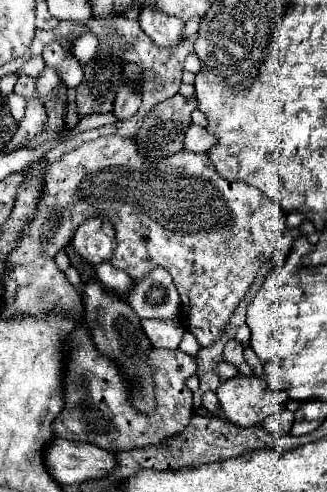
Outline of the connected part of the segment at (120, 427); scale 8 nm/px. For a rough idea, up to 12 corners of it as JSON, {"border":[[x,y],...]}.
{"border":[[83,326],[65,364],[59,438],[105,450],[159,446],[191,420],[197,364],[151,350],[157,408]]}

